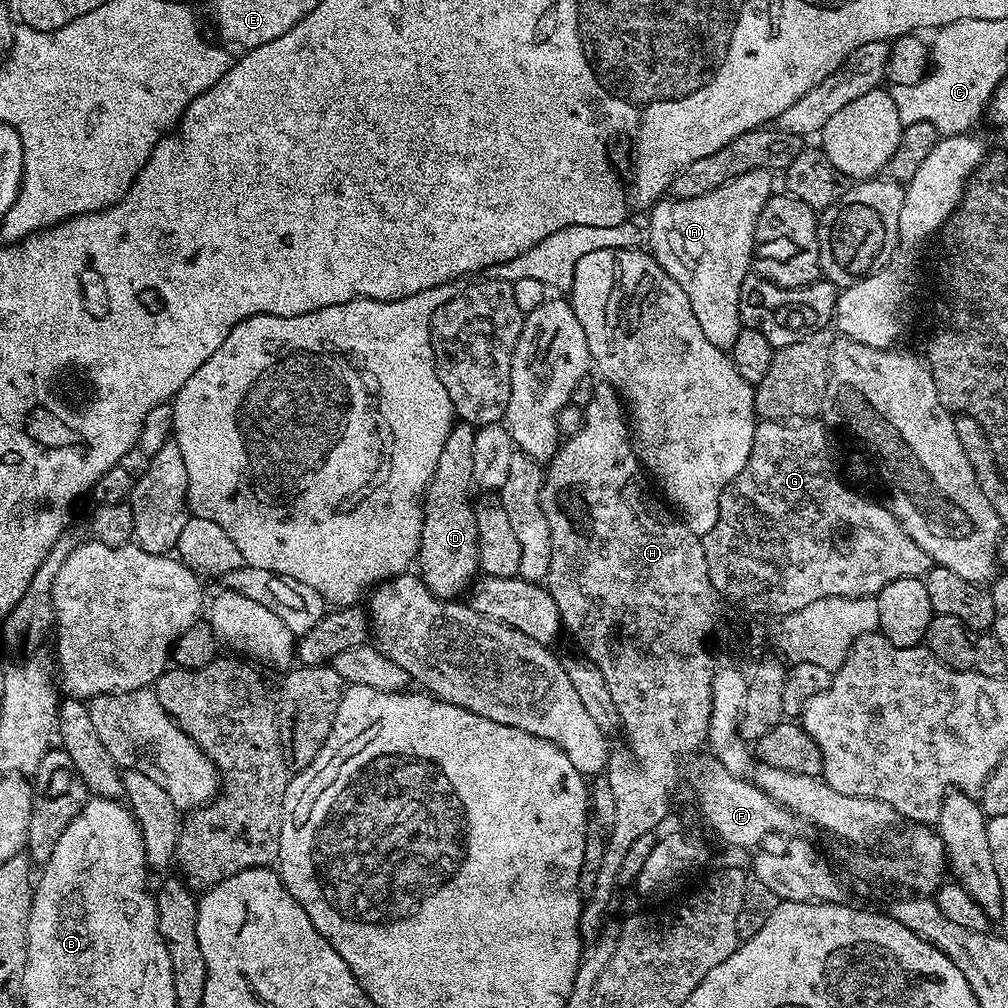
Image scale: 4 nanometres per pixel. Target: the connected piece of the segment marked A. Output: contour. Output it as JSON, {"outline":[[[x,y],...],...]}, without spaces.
{"outline":[[[767,168],[750,170],[750,174],[728,180],[710,190],[710,194],[702,194],[698,198],[661,198],[652,205],[646,216],[646,244],[649,244],[650,255],[660,263],[666,274],[670,274],[670,278],[674,278],[674,282],[678,282],[678,286],[682,286],[686,298],[690,298],[690,310],[694,310],[694,318],[698,318],[702,334],[706,334],[706,339],[714,342],[714,346],[725,350],[732,349],[734,338],[738,338],[742,327],[738,314],[738,290],[742,290],[742,282],[750,275],[758,214],[762,214],[768,200],[774,195],[772,180],[773,173]]]}

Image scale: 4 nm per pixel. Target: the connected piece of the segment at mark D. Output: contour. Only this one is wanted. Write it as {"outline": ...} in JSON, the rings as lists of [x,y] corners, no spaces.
{"outline":[[[453,423],[446,438],[446,446],[440,448],[438,466],[424,491],[418,575],[424,581],[424,585],[442,600],[459,597],[459,592],[464,587],[465,591],[480,572],[478,522],[472,489],[475,437],[476,428],[473,425]]]}

